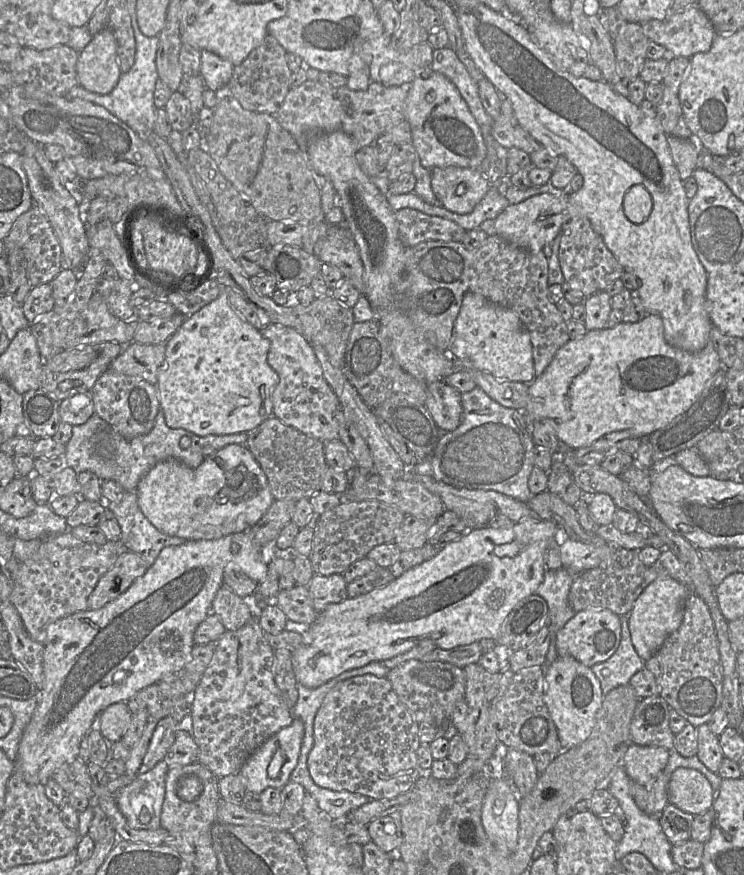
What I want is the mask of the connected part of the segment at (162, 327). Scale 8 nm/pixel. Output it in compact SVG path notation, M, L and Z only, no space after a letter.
M177 312L169 318L155 318L139 321L133 341L141 344L160 344L166 341L179 329L185 316Z

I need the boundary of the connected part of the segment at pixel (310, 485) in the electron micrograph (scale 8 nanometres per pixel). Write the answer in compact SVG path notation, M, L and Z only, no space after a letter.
M270 416L248 432L243 444L264 471L275 500L309 499L321 491L321 481L328 465L324 457L324 443Z

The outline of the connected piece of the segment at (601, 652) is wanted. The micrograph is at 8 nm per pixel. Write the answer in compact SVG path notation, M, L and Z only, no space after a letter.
M586 609L577 612L556 635L559 657L571 656L587 667L609 659L621 641L620 616L608 609Z

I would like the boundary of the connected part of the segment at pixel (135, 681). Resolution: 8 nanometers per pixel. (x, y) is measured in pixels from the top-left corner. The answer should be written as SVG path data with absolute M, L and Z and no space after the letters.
M249 530L227 536L212 539L212 540L188 540L181 545L164 547L155 562L148 567L146 572L139 578L137 578L131 586L122 593L115 600L107 603L103 607L96 610L85 610L76 612L65 618L59 619L47 628L47 637L43 644L44 657L43 657L43 672L44 672L44 684L39 691L37 706L33 712L30 722L26 726L22 739L19 743L18 754L15 760L16 771L23 774L25 780L30 784L44 784L51 779L51 775L55 770L61 767L63 764L72 762L78 758L79 746L84 736L91 730L97 723L99 714L111 704L117 702L127 702L134 697L139 691L151 686L166 675L171 674L181 669L191 658L191 652L195 644L193 641L193 635L197 626L211 613L211 606L213 599L223 586L223 574L224 569L229 563L236 564L239 569L245 573L249 578L255 581L257 584L265 580L268 571L268 564L280 554L278 553L274 541L269 542L264 547L257 546Z

